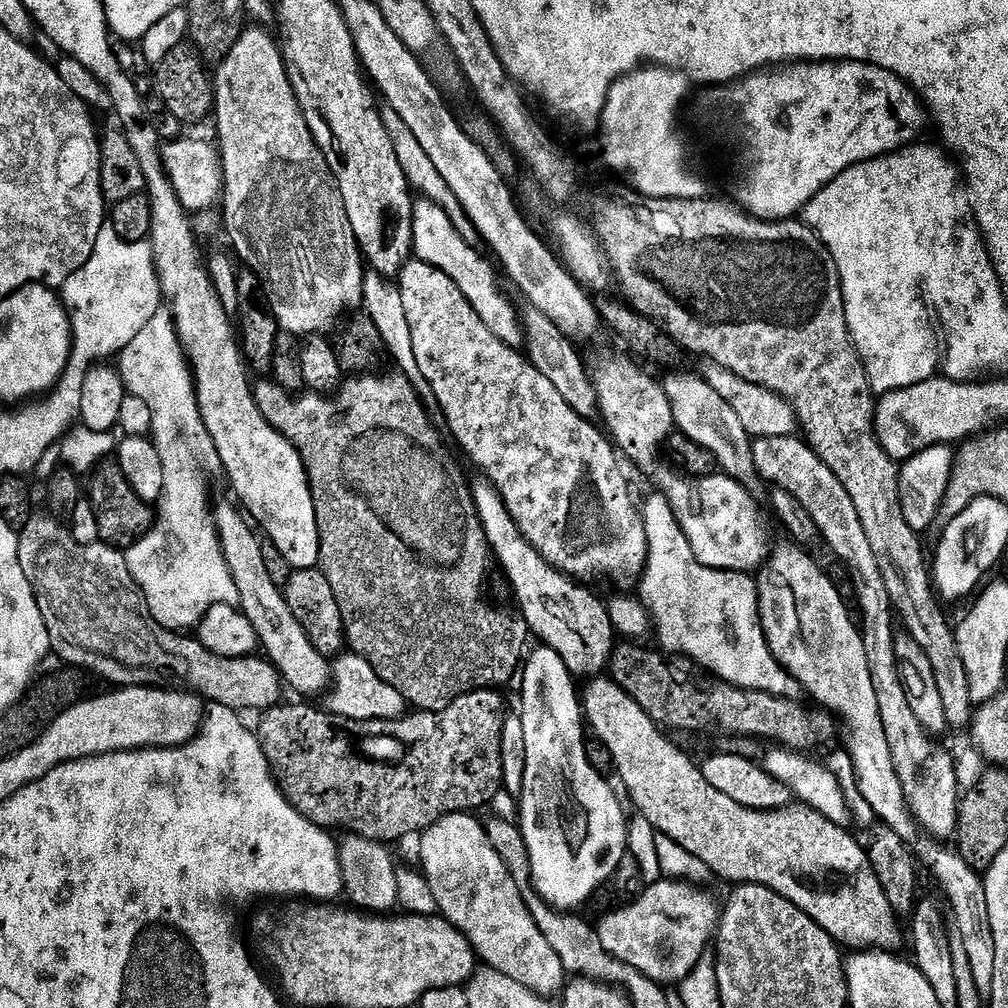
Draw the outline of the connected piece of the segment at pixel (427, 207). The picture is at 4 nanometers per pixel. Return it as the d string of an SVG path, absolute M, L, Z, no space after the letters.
M427 198L417 199L412 206L412 223L410 225L410 248L414 251L415 259L428 263L444 272L457 284L459 295L468 299L468 304L482 318L485 326L495 334L503 344L516 346L522 340L522 320L512 309L512 304L500 293L495 284L496 276L488 272L480 256L460 237L458 229L452 225L452 220L443 212L439 203Z

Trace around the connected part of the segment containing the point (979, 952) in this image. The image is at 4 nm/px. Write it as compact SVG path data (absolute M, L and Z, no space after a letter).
M924 844L920 848L922 855L928 859L936 880L942 891L948 895L948 904L952 907L951 919L962 934L962 943L966 945L966 954L970 958L970 970L974 970L974 982L980 1000L991 1001L994 982L994 938L986 926L988 911L984 905L984 882L981 873L975 872L956 850L943 852L940 848L931 848Z

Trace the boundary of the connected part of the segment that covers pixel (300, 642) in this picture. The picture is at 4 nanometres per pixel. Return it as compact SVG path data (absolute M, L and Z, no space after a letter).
M228 502L221 503L215 509L214 519L220 537L220 549L224 552L234 586L238 590L239 611L253 624L259 647L272 659L271 667L279 673L285 685L288 683L294 691L304 696L318 695L330 684L329 661L313 646L310 638L306 638L306 630L298 626L294 614L290 614L281 585L272 581L264 548L259 538L252 533L253 525L243 515L232 516L232 512L228 512Z

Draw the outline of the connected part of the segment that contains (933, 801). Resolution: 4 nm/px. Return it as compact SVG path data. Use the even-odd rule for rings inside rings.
M907 704L906 708L879 708L879 713L882 714L891 757L894 758L895 770L900 775L900 785L903 787L904 800L909 812L923 831L925 829L936 838L950 837L951 839L957 829L957 806L960 801L955 772L944 770L934 778L917 774L918 768L927 764L932 754L932 746L929 735L920 726L914 712L910 709L910 704Z

